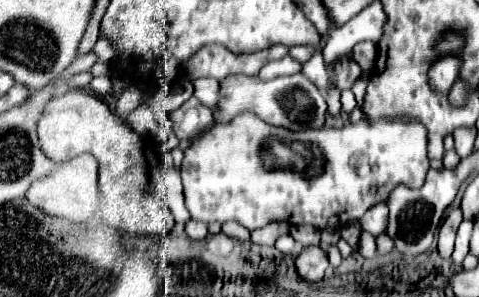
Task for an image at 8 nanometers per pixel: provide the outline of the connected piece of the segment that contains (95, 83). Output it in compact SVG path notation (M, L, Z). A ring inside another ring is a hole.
M103 75L103 77L93 77L91 89L93 89L97 95L109 95L109 93L111 93L111 77L107 77L107 75Z

